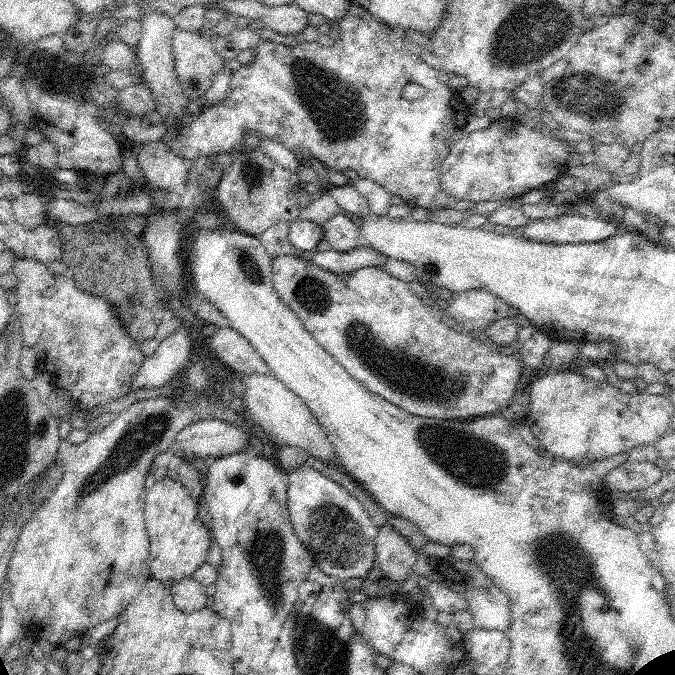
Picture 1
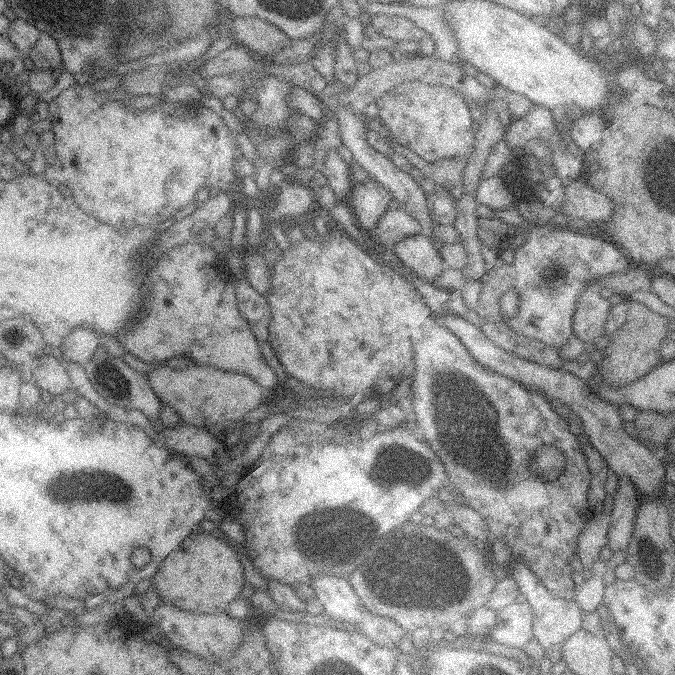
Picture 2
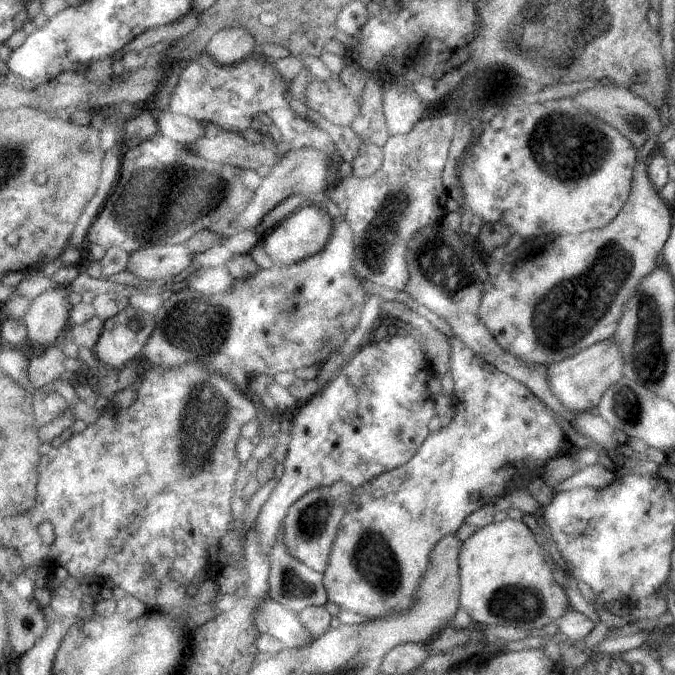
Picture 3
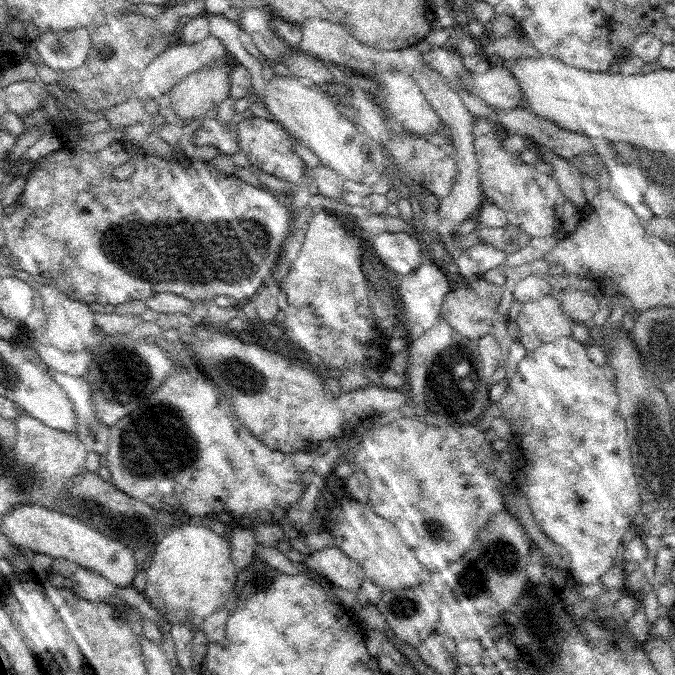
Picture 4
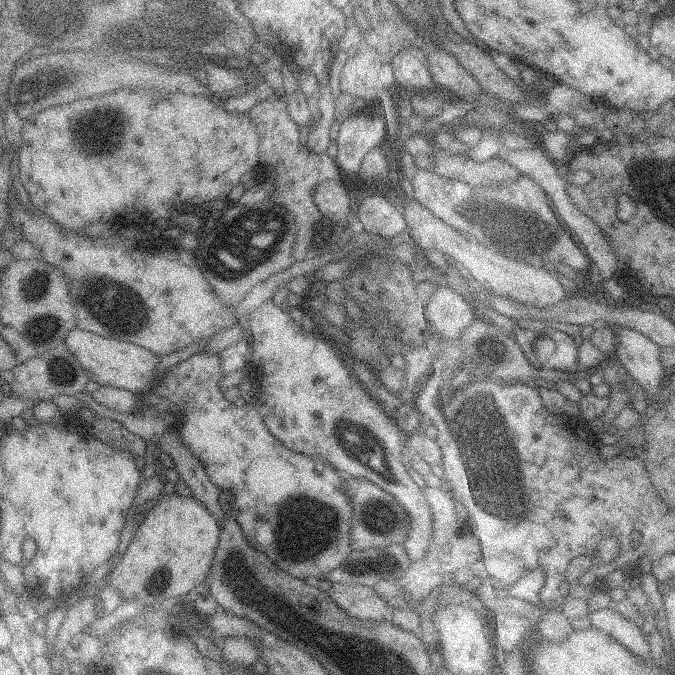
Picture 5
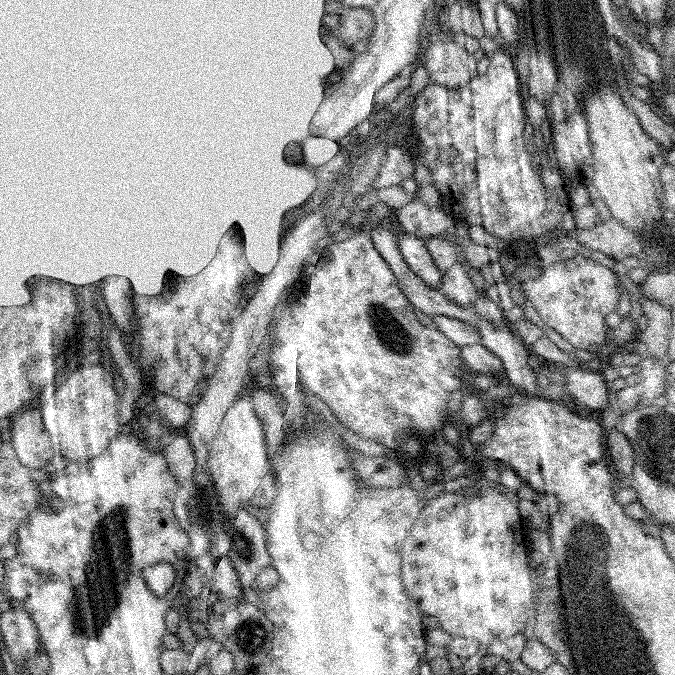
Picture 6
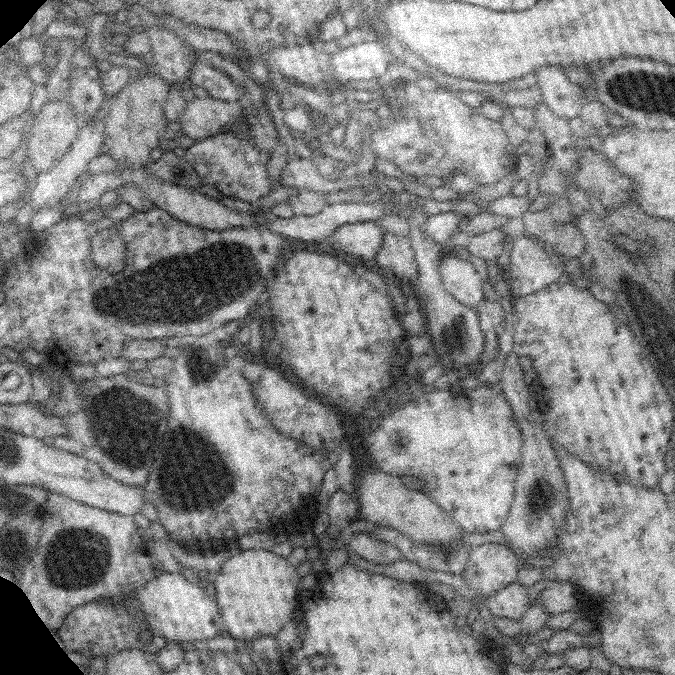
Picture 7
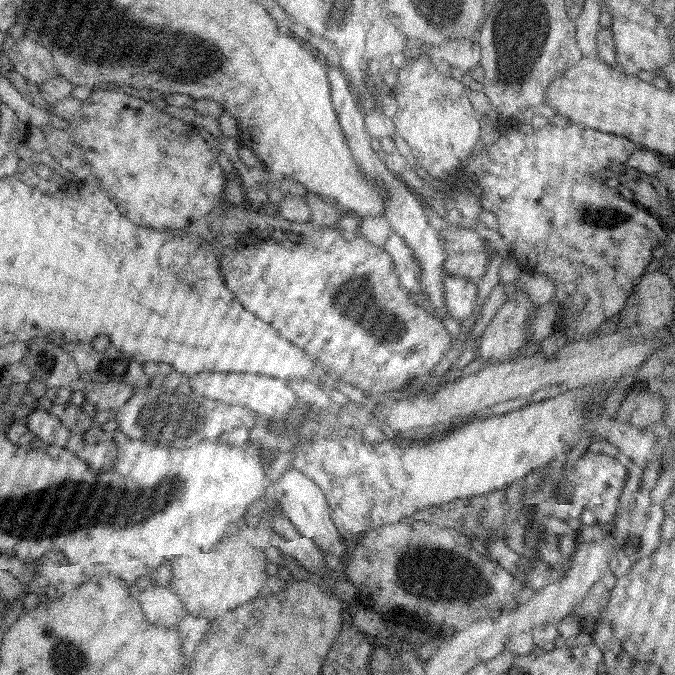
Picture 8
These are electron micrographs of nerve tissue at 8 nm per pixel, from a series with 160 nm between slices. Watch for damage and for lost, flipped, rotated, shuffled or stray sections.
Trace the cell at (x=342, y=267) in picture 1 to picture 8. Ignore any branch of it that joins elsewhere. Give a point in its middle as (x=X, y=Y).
(x=406, y=270)

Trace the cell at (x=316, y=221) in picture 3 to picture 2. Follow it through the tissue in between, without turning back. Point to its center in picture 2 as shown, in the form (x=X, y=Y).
(x=418, y=253)

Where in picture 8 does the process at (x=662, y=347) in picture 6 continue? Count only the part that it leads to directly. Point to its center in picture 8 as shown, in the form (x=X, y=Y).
(x=461, y=54)

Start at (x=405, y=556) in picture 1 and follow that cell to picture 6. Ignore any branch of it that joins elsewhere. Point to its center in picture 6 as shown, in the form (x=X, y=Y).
(x=225, y=583)

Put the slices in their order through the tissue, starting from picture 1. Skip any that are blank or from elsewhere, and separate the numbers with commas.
1, 8, 6, 2, 7, 4, 5, 3

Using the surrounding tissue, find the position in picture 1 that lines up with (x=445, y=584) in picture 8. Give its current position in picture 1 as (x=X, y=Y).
(x=72, y=336)

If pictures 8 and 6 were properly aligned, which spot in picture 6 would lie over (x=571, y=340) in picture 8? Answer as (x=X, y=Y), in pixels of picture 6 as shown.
(x=405, y=114)

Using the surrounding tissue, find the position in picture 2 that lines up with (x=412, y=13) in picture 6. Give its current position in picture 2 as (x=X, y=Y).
(x=634, y=381)

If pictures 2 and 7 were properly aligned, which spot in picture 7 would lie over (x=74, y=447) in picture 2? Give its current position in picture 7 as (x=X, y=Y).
(x=428, y=623)

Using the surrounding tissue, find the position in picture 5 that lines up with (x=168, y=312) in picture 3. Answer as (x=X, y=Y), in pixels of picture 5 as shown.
(x=511, y=337)

